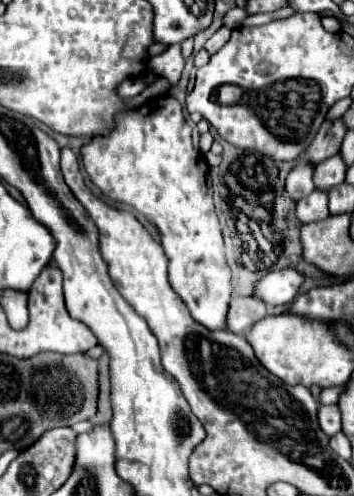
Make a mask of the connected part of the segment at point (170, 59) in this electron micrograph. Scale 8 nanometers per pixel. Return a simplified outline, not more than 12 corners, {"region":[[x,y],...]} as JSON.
{"region":[[181,44],[151,58],[149,72],[179,82],[185,58]]}

